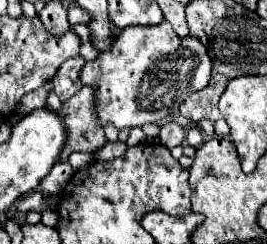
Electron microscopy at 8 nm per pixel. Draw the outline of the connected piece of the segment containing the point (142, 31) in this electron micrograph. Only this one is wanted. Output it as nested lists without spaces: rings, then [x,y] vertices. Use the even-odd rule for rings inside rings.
[[[168,22],[156,26],[128,26],[114,46],[80,70],[82,84],[96,86],[96,112],[100,126],[112,122],[120,128],[144,126],[176,114],[178,106],[194,92],[208,86],[210,56],[196,36],[180,38]]]

